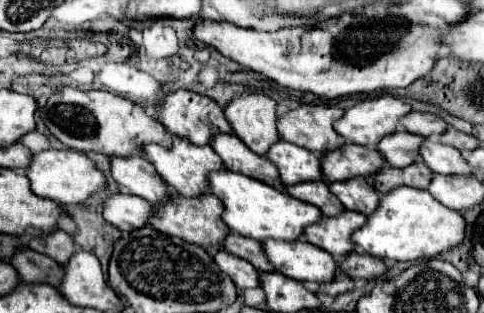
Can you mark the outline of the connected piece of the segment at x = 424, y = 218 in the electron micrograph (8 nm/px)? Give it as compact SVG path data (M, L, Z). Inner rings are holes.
M397 187L395 191L383 195L375 213L367 217L367 225L355 231L351 239L359 251L389 261L417 261L423 257L433 259L439 253L463 243L465 219L461 211L445 207L425 189Z

